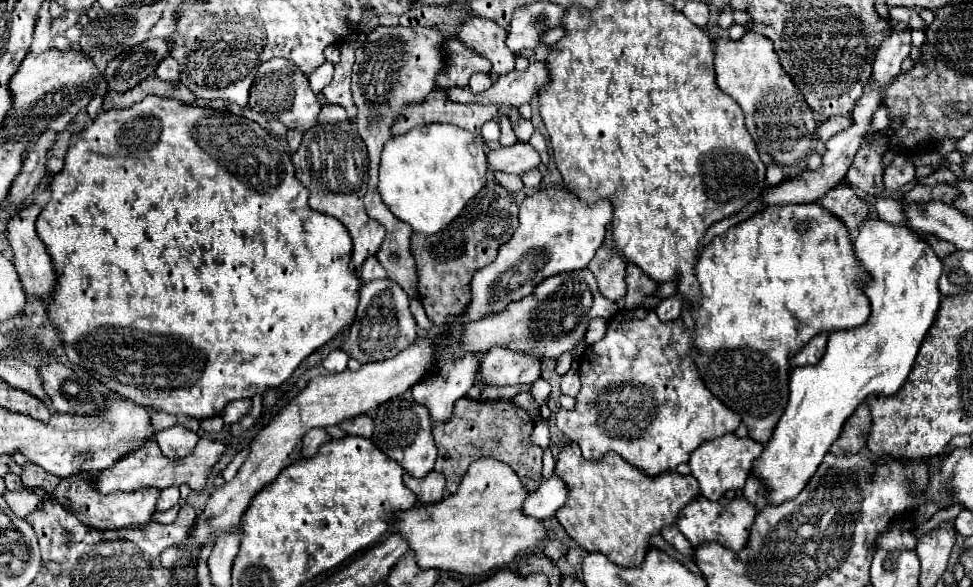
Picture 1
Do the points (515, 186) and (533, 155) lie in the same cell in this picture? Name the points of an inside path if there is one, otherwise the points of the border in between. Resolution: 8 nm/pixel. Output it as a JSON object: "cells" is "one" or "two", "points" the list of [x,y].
{"cells":"two","points":[[490,175],[494,172],[521,175]]}

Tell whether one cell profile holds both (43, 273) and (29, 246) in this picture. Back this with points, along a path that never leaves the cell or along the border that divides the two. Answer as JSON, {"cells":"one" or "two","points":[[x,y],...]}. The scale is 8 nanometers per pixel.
{"cells":"one","points":[[31,257]]}

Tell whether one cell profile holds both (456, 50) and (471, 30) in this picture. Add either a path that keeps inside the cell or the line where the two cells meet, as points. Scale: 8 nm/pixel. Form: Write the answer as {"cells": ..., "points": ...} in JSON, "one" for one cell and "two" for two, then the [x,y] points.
{"cells":"two","points":[[455,36],[461,42],[464,42],[465,46],[475,50],[477,54],[488,58],[492,64],[492,71]]}

